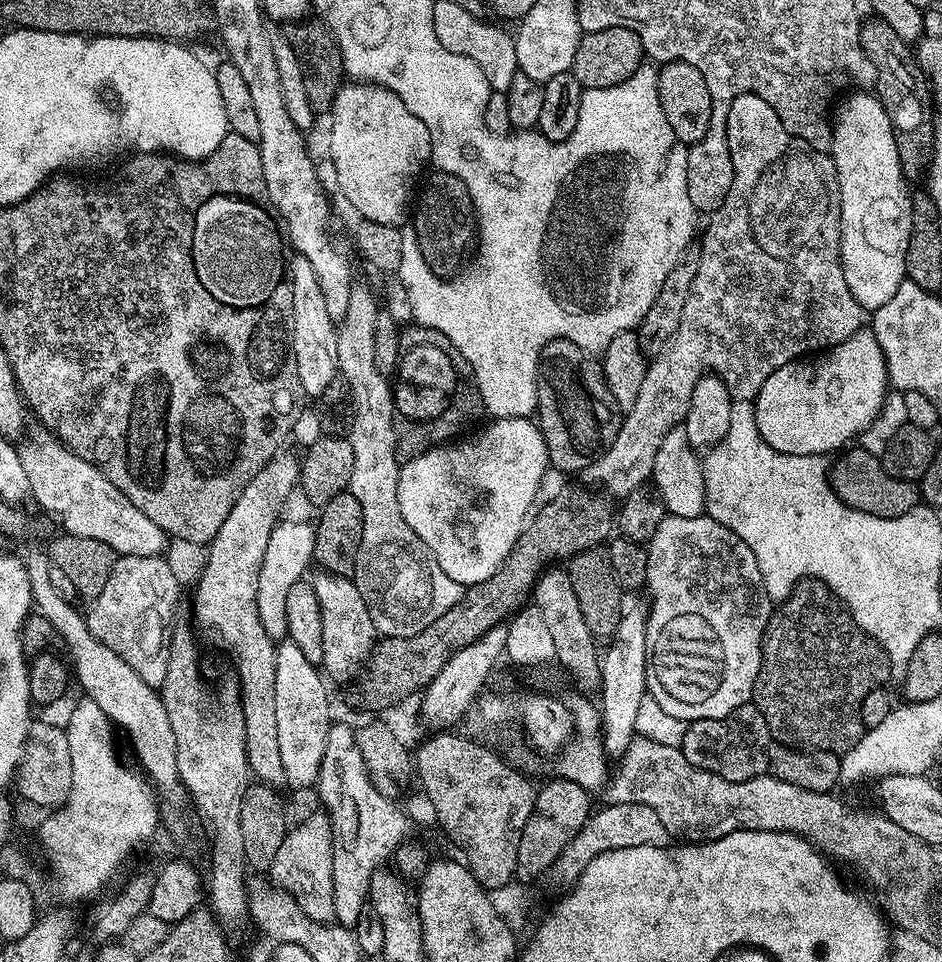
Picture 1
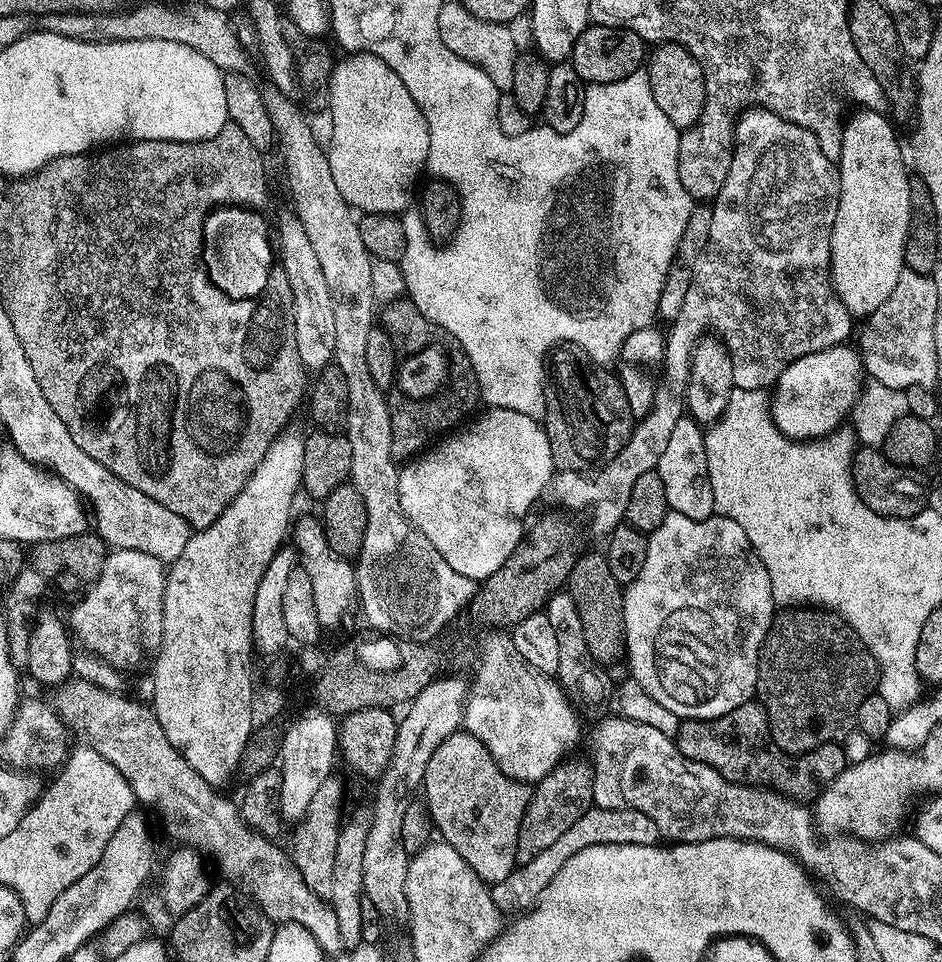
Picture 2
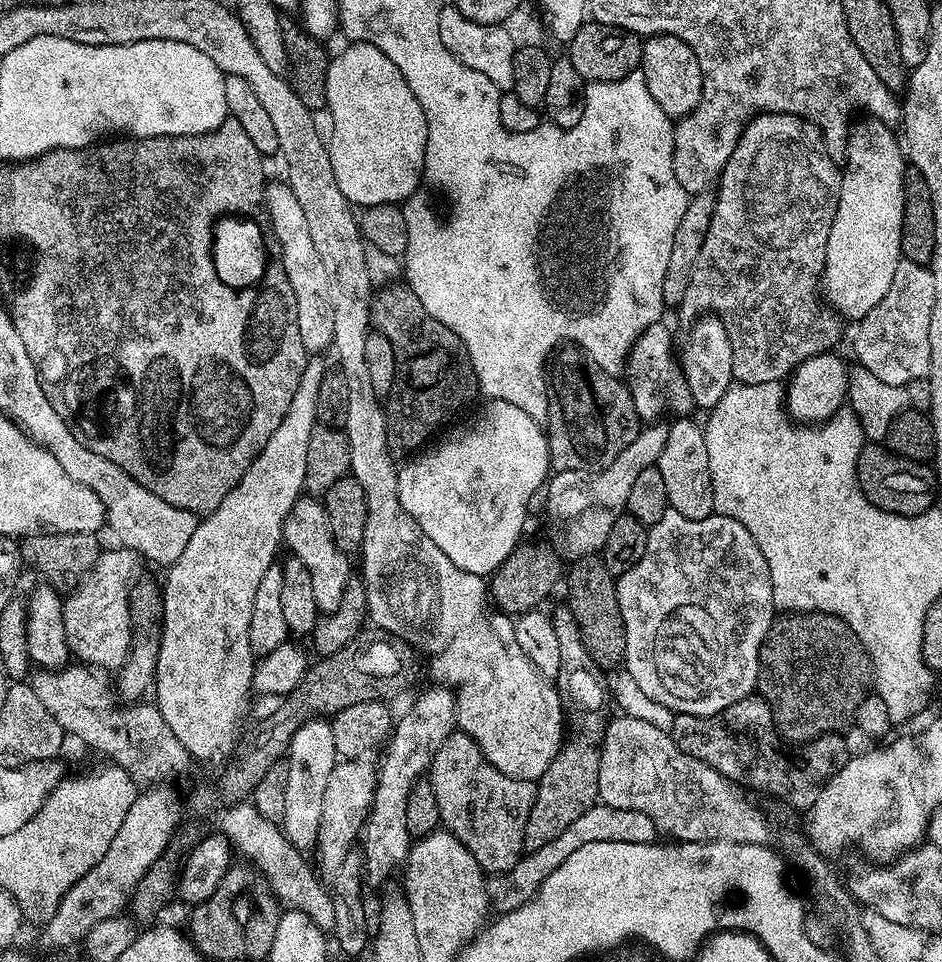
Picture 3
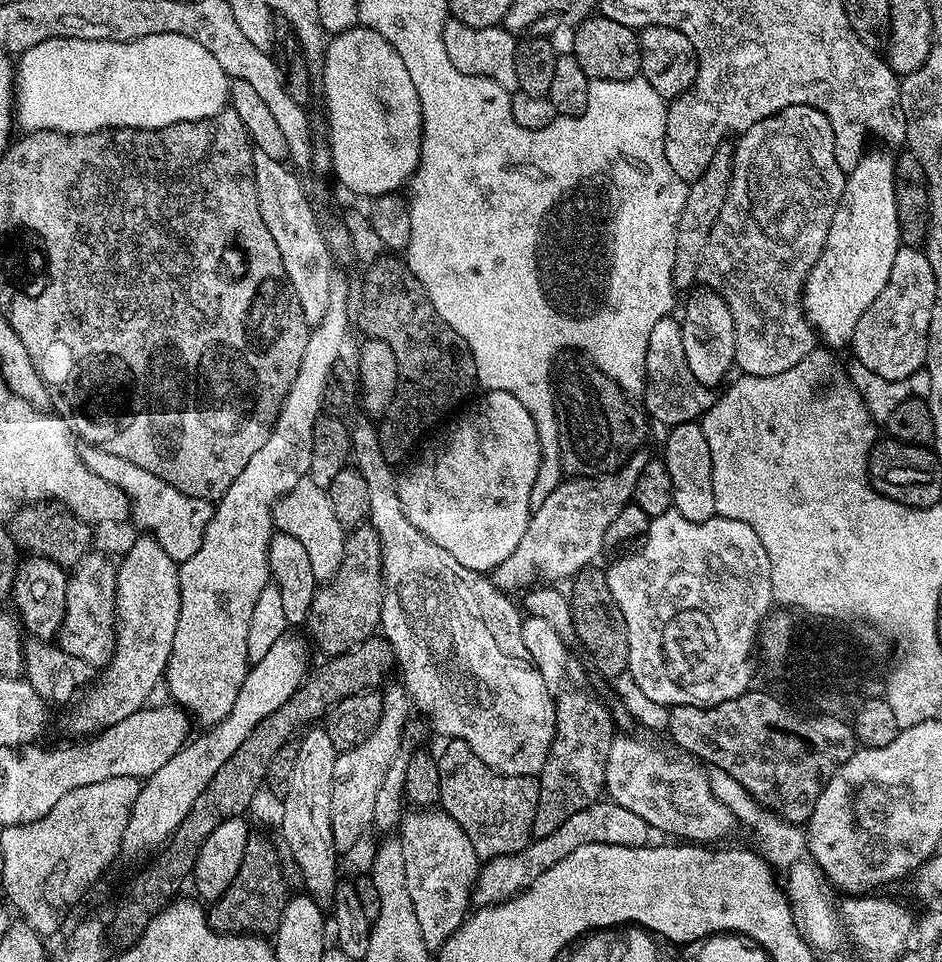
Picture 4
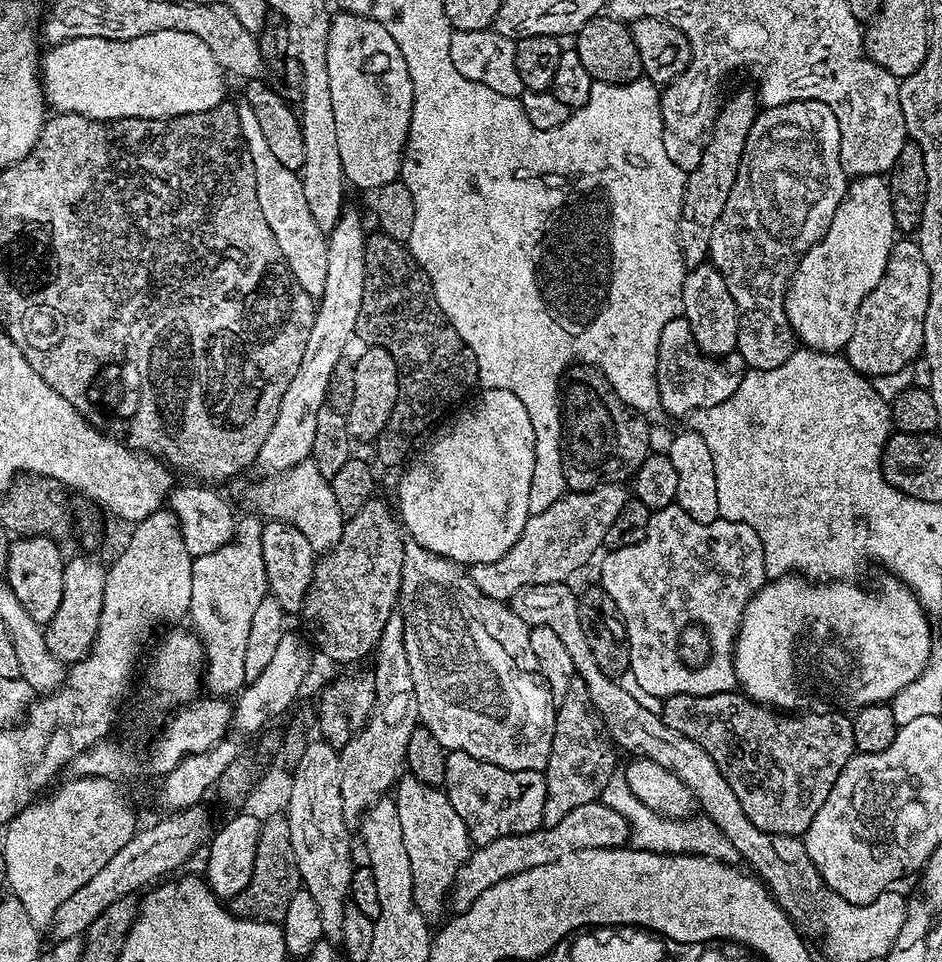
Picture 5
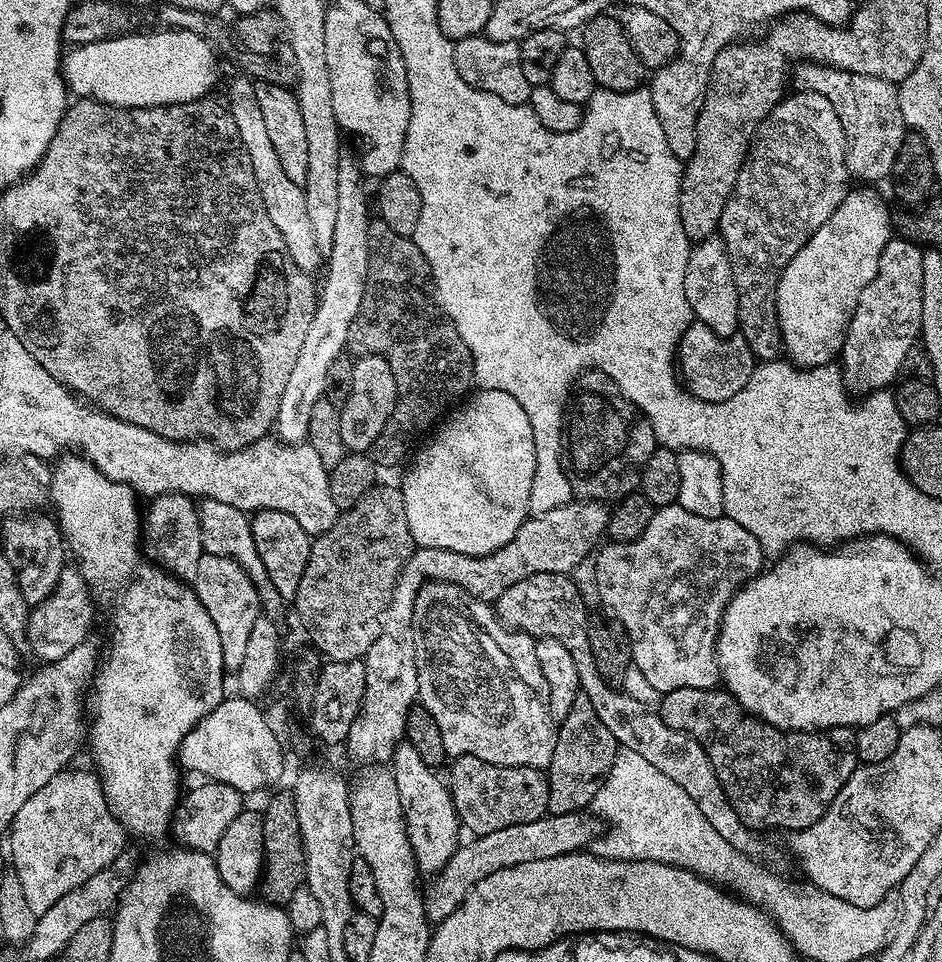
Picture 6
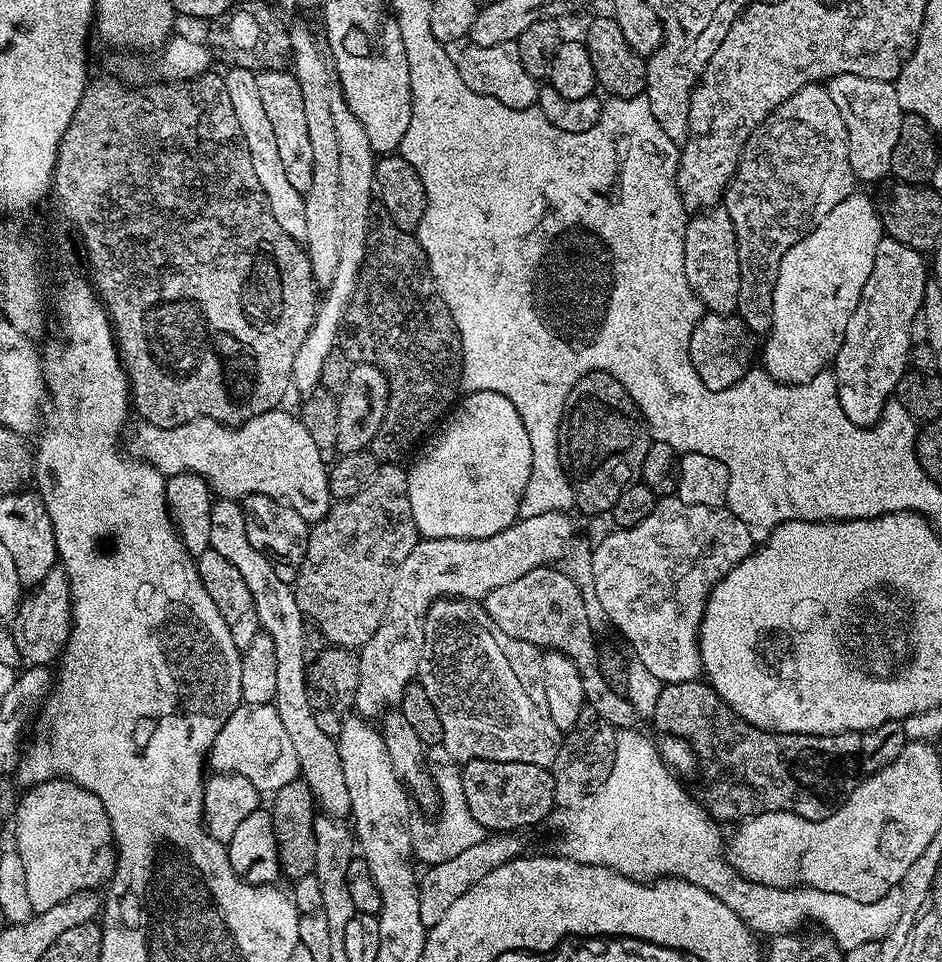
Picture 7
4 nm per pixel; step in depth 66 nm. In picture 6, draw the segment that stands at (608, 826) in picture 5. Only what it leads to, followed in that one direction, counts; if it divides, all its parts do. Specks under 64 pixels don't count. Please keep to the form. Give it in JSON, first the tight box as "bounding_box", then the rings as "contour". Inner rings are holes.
{"bounding_box":[423,812,602,925],"contour":[[[567,812],[557,816],[544,815],[534,822],[522,822],[518,826],[506,826],[502,830],[494,830],[494,834],[477,836],[461,843],[450,862],[423,889],[424,916],[429,925],[442,923],[454,910],[462,906],[462,902],[482,882],[482,878],[490,878],[494,870],[506,870],[510,866],[522,866],[522,862],[538,862],[542,858],[558,858],[562,854],[579,852],[587,849],[602,830],[601,823],[595,815],[583,812]]]}

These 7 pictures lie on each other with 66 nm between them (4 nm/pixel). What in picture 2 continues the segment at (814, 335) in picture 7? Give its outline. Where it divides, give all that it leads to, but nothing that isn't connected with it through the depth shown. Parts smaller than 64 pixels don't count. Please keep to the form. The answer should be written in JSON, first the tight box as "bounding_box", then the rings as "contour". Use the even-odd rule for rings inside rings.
{"bounding_box":[832,110,912,318],"contour":[[[880,110],[853,112],[856,113],[853,116],[851,113],[843,121],[844,133],[838,161],[840,201],[838,218],[834,218],[832,231],[832,284],[836,287],[836,296],[853,317],[867,318],[871,312],[878,310],[878,306],[882,306],[882,302],[886,302],[886,298],[890,298],[898,282],[898,274],[902,274],[905,267],[904,247],[912,217],[908,185],[910,172],[906,167],[905,153],[904,156],[900,153],[900,144],[896,141],[897,129],[893,121]]]}

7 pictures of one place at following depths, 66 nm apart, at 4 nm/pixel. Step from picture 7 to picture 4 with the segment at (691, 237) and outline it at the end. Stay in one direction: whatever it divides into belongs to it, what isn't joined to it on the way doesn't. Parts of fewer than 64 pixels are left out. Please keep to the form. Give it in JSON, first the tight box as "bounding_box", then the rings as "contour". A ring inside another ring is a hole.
{"bounding_box":[680,290,736,389],"contour":[[[711,290],[703,291],[693,291],[691,293],[693,296],[685,302],[680,329],[682,344],[686,346],[686,360],[690,366],[690,372],[698,382],[715,389],[716,384],[723,382],[724,375],[730,370],[733,371],[736,363],[734,314],[730,314],[730,306],[726,306],[720,293]]]}

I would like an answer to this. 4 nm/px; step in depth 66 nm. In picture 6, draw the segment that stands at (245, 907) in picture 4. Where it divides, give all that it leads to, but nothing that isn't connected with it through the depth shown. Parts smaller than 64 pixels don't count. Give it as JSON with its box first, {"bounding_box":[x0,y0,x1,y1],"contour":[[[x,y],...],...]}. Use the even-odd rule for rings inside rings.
{"bounding_box":[258,790,306,906],"contour":[[[282,790],[277,796],[273,795],[265,805],[262,815],[262,834],[264,835],[264,871],[262,879],[258,885],[263,899],[269,904],[277,906],[287,905],[290,898],[294,897],[294,890],[305,885],[306,878],[306,854],[302,846],[302,834],[298,830],[298,814],[296,813],[296,798],[291,791]]]}

